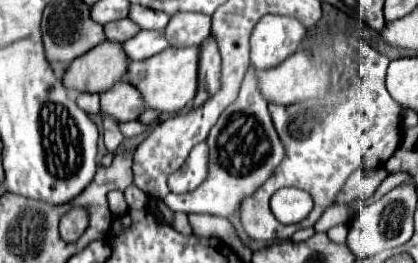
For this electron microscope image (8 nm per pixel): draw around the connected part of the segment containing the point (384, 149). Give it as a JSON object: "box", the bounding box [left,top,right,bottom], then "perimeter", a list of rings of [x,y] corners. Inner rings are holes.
{"box":[240,32,402,240],"perimeter":[[[324,32],[316,38],[310,38],[308,52],[310,54],[330,54],[330,46],[348,44],[352,52],[358,56],[358,74],[354,78],[354,86],[348,86],[342,92],[342,98],[328,100],[324,104],[300,102],[292,106],[270,104],[270,116],[278,130],[280,140],[286,146],[286,158],[280,162],[278,170],[270,180],[266,180],[252,198],[246,198],[240,216],[246,234],[254,240],[288,240],[296,230],[314,226],[320,214],[332,204],[334,196],[342,188],[342,182],[358,170],[370,170],[384,166],[384,162],[398,150],[400,146],[400,112],[402,108],[390,98],[384,78],[388,68],[388,56],[374,50],[360,38],[342,34],[342,32]],[[284,186],[294,186],[306,190],[314,198],[314,210],[298,224],[282,224],[274,218],[270,210],[270,196]]]}

